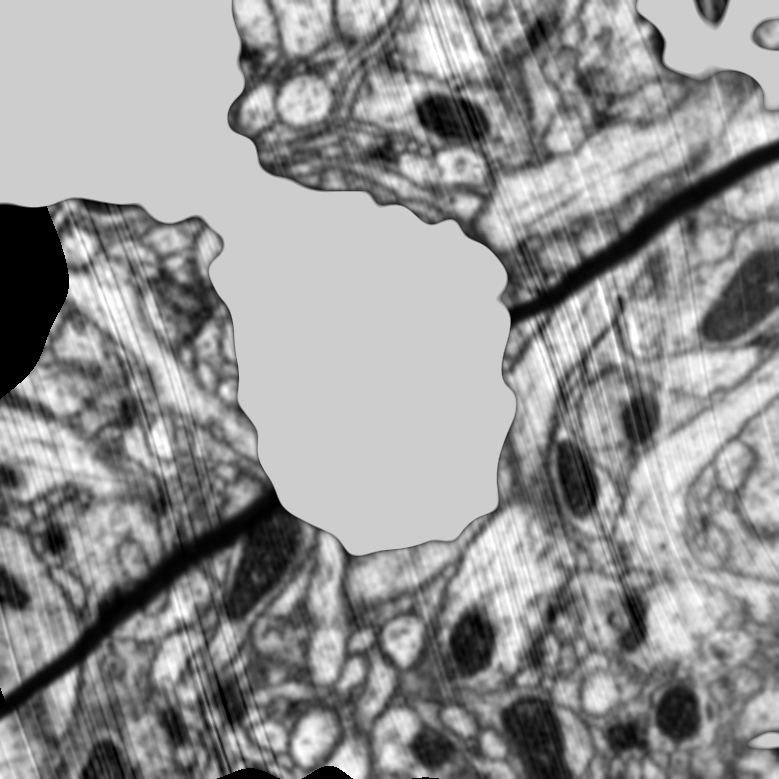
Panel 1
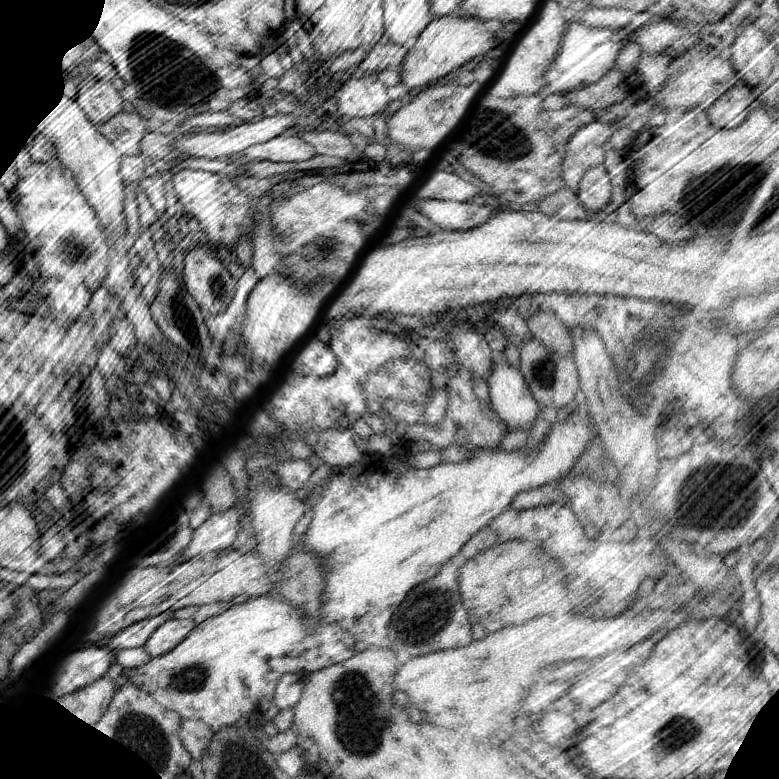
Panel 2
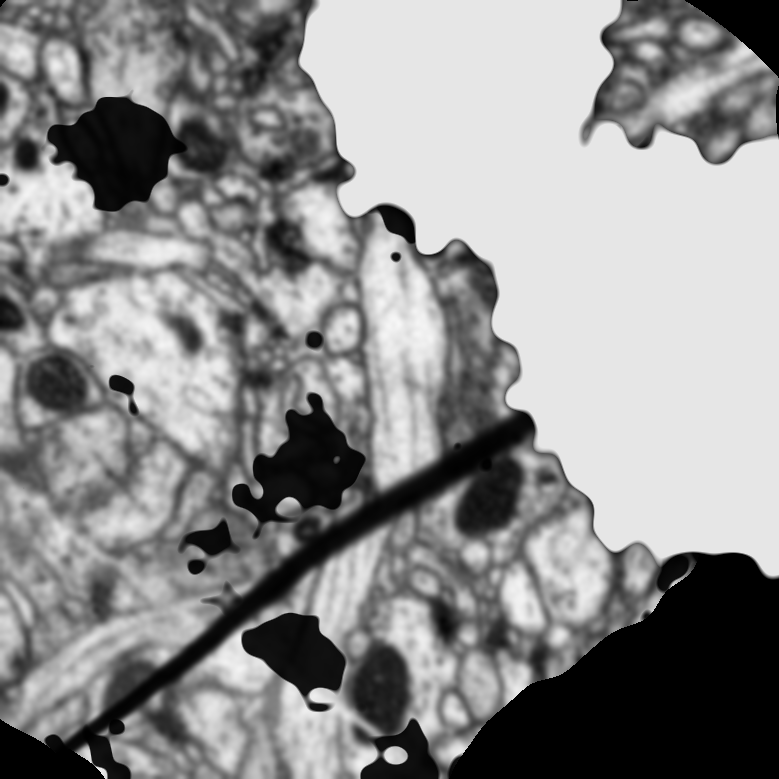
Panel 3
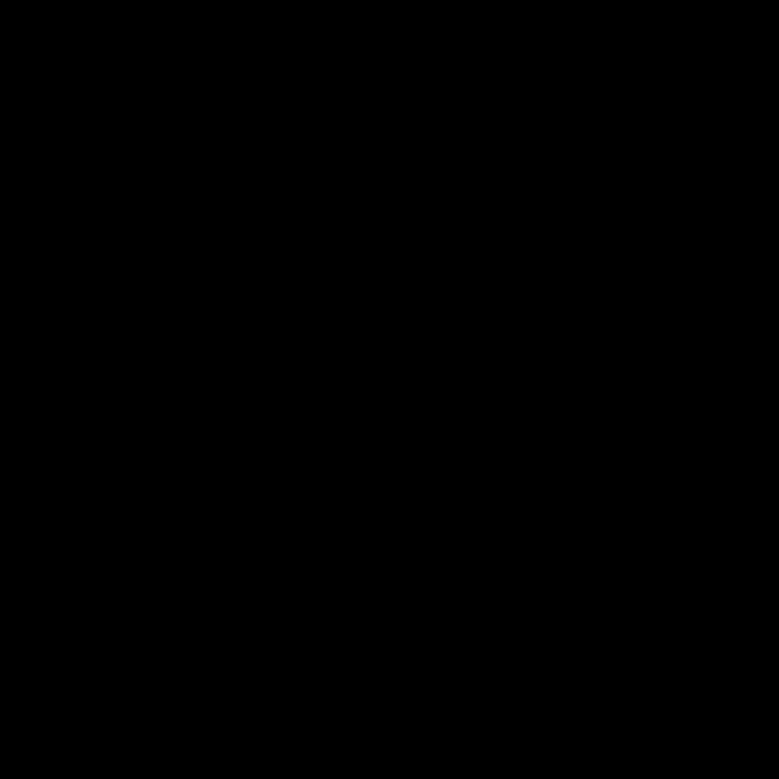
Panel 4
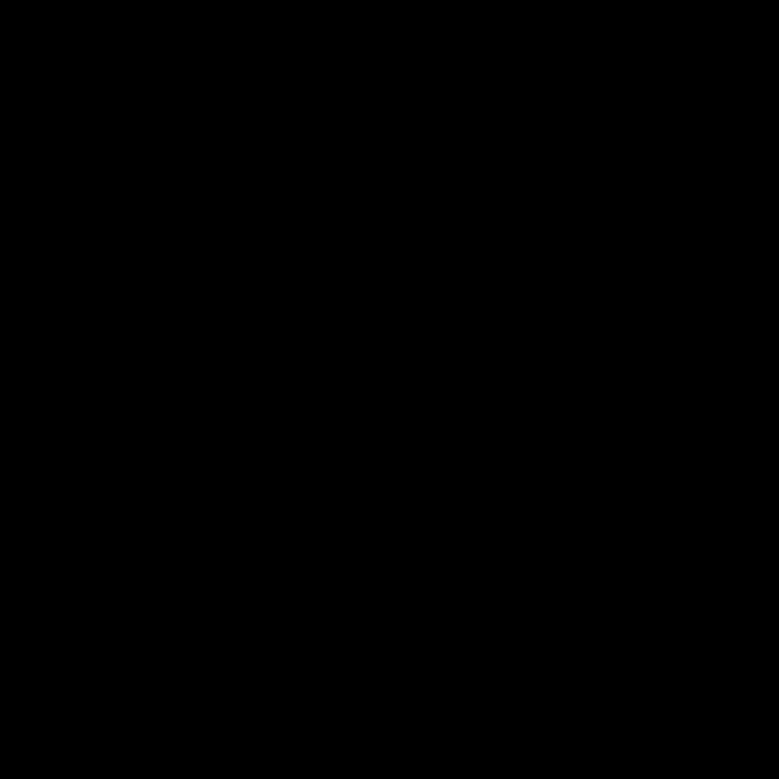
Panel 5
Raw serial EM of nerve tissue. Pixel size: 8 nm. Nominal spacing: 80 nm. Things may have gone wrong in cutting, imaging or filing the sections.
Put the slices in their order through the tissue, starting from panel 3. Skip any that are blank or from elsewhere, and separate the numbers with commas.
3, 2, 1

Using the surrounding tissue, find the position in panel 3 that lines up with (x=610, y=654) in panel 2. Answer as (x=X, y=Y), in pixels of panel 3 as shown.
(x=1, y=550)

